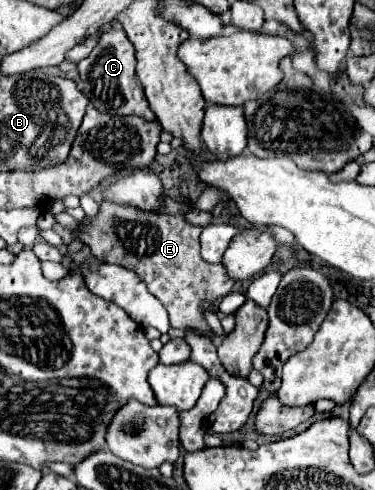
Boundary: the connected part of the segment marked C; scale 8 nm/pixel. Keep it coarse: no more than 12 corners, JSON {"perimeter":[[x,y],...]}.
{"perimeter":[[108,30],[78,62],[90,104],[156,122],[134,46]]}

